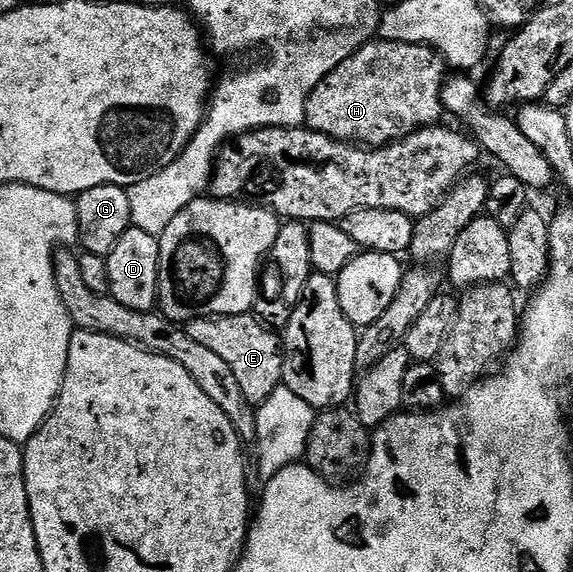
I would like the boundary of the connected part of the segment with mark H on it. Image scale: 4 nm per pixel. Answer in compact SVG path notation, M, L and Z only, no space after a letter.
M381 39L367 41L312 91L306 104L306 125L335 141L349 141L367 147L391 145L393 141L401 141L416 130L428 129L443 120L440 90L447 76L448 66L441 54L427 45Z

